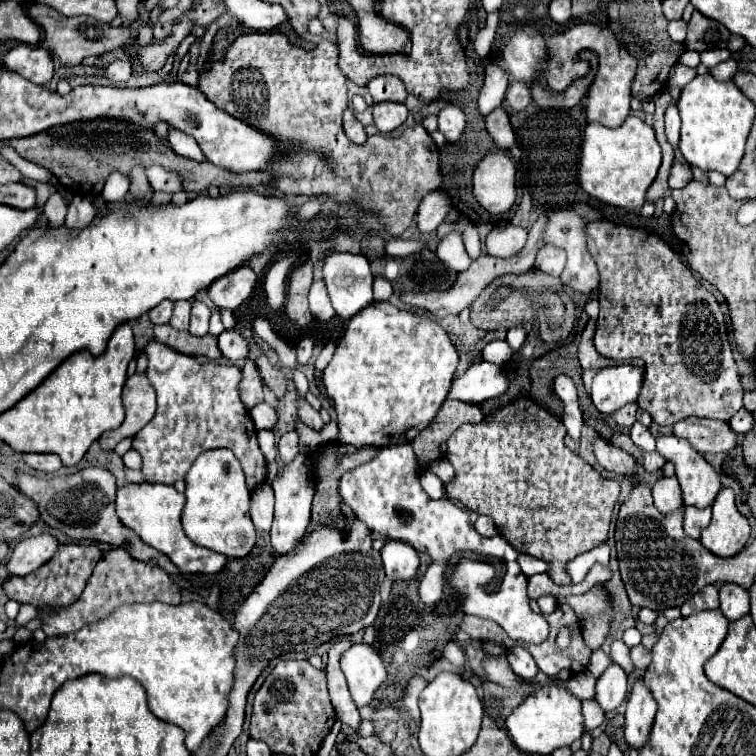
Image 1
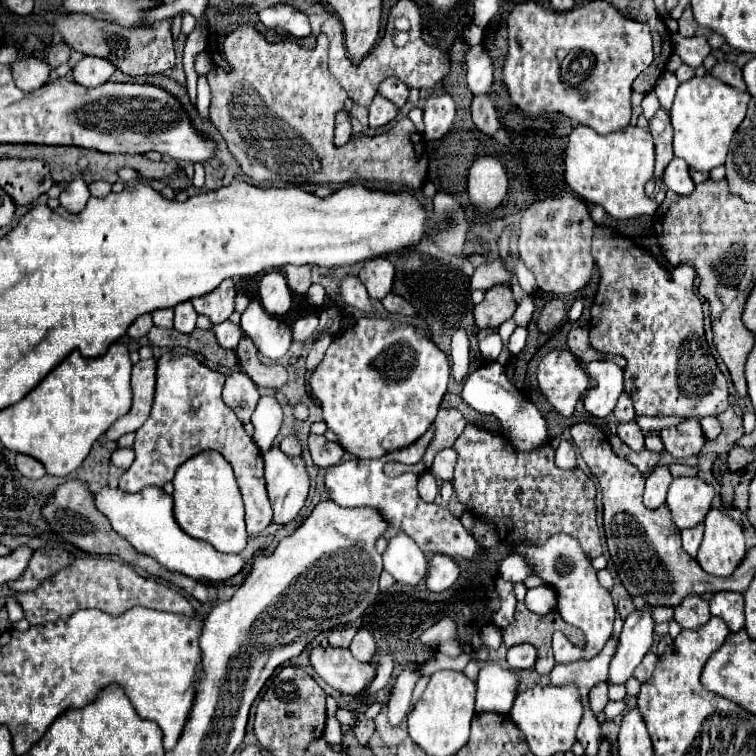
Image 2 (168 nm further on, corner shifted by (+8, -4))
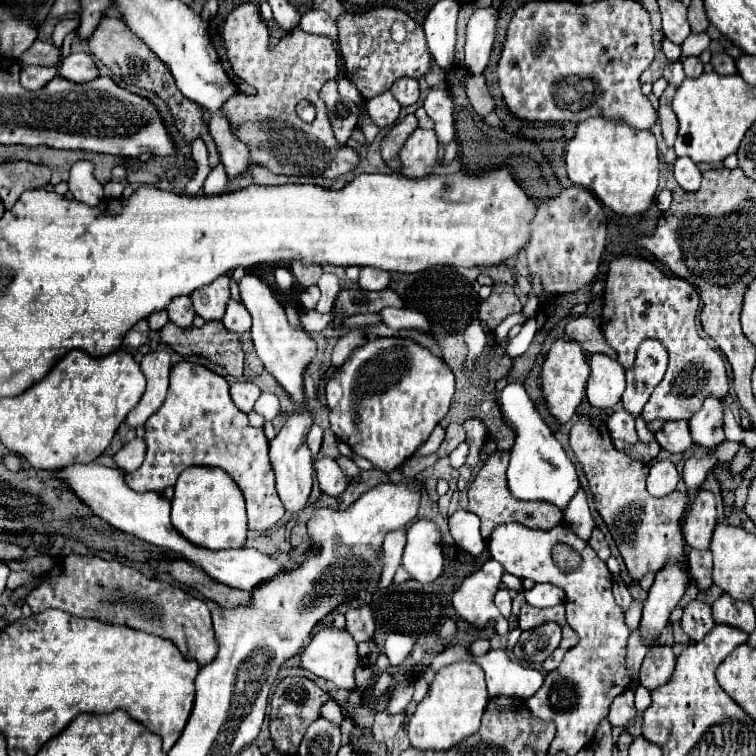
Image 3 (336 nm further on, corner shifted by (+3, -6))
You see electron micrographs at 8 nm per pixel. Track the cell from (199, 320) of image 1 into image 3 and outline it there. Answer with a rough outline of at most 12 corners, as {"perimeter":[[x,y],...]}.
{"perimeter":[[176,297],[166,311],[178,327],[192,327],[190,297]]}

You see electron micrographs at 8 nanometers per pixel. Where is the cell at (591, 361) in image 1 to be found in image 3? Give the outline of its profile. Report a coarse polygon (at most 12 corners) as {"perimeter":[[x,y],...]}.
{"perimeter":[[592,317],[570,319],[566,335],[588,353],[616,357]]}

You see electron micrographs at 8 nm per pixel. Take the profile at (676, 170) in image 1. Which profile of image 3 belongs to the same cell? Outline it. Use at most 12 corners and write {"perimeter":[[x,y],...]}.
{"perimeter":[[688,157],[676,159],[674,177],[686,191],[702,181],[698,165]]}

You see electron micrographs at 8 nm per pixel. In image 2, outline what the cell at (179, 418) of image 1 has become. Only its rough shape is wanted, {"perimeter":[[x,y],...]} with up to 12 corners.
{"perimeter":[[157,359],[155,401],[119,487],[163,487],[215,449],[233,467],[249,535],[271,525],[263,457],[223,403],[225,375]]}

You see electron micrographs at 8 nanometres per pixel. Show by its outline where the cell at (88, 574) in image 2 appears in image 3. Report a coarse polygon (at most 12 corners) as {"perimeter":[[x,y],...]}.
{"perimeter":[[100,557],[58,561],[26,603],[152,633],[204,667],[204,599]]}

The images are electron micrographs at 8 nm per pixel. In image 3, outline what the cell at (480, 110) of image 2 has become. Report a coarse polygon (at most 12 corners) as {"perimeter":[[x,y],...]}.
{"perimeter":[[468,75],[466,95],[480,117],[494,111],[482,75]]}

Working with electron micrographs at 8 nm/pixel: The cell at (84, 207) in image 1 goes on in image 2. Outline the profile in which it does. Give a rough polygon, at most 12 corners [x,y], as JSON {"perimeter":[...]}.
{"perimeter":[[83,179],[65,187],[59,203],[69,213],[81,213],[89,189]]}

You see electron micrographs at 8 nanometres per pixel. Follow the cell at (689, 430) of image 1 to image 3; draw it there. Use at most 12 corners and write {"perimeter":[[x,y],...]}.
{"perimeter":[[666,421],[654,433],[660,447],[684,453],[694,447],[688,423]]}

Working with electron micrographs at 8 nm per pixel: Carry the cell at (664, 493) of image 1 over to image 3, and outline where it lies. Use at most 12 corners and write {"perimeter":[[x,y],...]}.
{"perimeter":[[668,459],[654,461],[648,493],[664,497],[676,489],[680,473]]}

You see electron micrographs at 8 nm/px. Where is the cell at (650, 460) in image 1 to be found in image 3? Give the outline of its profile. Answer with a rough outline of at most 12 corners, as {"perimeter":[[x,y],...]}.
{"perimeter":[[624,443],[624,453],[642,463],[650,463],[660,451],[652,443]]}

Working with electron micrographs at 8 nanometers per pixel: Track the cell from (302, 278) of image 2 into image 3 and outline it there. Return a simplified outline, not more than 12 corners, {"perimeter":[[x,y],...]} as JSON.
{"perimeter":[[290,263],[302,287],[312,287],[322,275],[320,265]]}

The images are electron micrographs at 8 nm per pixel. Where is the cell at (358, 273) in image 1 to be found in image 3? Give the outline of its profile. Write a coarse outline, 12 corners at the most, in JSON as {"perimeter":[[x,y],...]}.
{"perimeter":[[388,307],[382,319],[392,329],[432,333],[428,317],[416,309]]}

